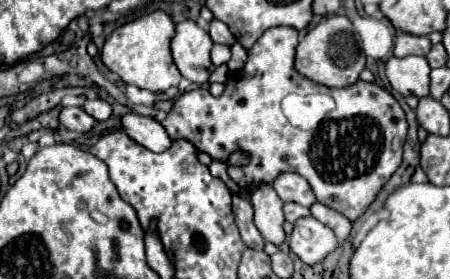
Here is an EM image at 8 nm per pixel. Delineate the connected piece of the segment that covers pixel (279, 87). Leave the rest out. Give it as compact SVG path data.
M272 27L272 29L268 29L268 31L256 41L256 45L248 51L248 61L246 61L244 69L240 69L240 71L236 71L236 73L230 75L230 79L226 81L226 89L224 89L224 93L222 93L220 97L212 97L212 95L210 95L206 89L202 89L202 87L198 87L198 89L194 89L194 91L190 91L190 93L184 93L184 95L180 95L180 97L174 101L172 111L166 115L166 119L162 121L162 125L164 125L166 133L170 135L170 139L186 139L186 141L192 141L202 153L208 153L214 161L226 163L228 157L230 157L234 151L246 153L246 155L250 157L250 161L248 161L244 167L228 165L228 175L230 175L230 179L236 181L242 189L256 189L256 187L260 187L262 183L272 185L274 179L276 179L280 173L284 173L284 171L298 173L298 175L302 175L302 177L312 185L314 195L316 195L316 199L318 199L322 205L326 205L326 207L330 207L330 209L342 213L342 215L348 217L350 221L356 221L356 219L368 209L368 205L376 199L376 195L378 195L378 191L382 189L382 185L384 185L384 183L392 177L392 173L400 167L400 161L402 161L402 145L404 145L404 137L406 137L406 129L408 129L406 115L404 115L402 107L398 105L398 101L396 101L386 89L378 87L376 83L358 81L358 83L354 83L354 85L350 85L350 87L344 87L344 89L324 89L324 93L320 91L320 87L318 87L318 91L310 91L310 89L312 89L312 87L310 87L312 83L308 83L308 85L306 85L306 91L304 91L302 81L310 81L310 79L304 79L304 77L294 69L294 51L296 51L296 45L298 45L298 31L296 31L296 29L292 29L292 27Z

